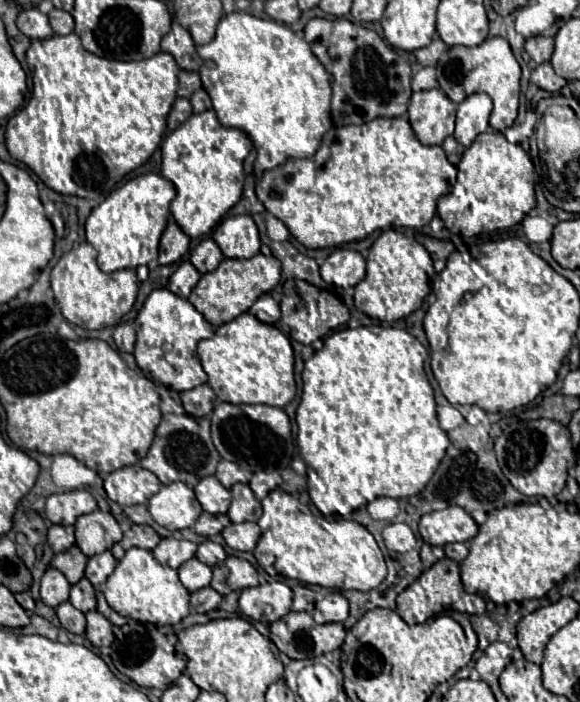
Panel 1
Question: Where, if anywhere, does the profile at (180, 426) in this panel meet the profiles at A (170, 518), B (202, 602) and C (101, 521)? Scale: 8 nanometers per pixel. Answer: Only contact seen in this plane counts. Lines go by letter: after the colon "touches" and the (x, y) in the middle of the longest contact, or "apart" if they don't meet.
A: touches (181, 482)
B: apart
C: apart

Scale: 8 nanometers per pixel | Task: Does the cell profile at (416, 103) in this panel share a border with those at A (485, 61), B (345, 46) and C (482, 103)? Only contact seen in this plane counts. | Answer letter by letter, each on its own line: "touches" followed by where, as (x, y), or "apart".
A: touches (447, 95)
B: touches (407, 103)
C: touches (455, 119)

